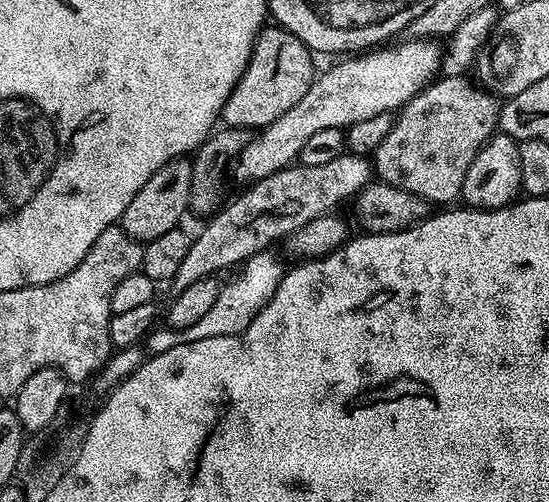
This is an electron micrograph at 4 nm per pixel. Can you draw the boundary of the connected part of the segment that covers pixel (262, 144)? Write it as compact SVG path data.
M406 38L403 41L403 44L391 43L343 59L346 60L343 64L332 65L323 76L322 73L315 75L304 98L286 114L263 127L238 153L236 165L247 176L247 181L263 180L281 168L291 167L298 160L304 142L308 142L316 130L345 130L363 118L401 109L413 96L417 96L439 75L444 52L442 48L437 48L434 40Z

